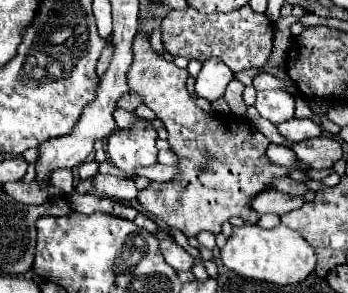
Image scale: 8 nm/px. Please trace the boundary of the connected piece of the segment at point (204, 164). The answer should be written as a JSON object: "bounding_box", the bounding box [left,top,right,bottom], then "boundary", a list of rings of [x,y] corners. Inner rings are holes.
{"bounding_box":[126,32,292,236],"boundary":[[[144,32],[136,34],[134,62],[130,64],[130,70],[126,72],[128,88],[132,92],[138,92],[142,96],[144,104],[150,110],[154,110],[156,116],[164,122],[164,126],[168,130],[168,144],[170,144],[172,152],[180,158],[180,162],[176,166],[180,174],[170,182],[150,182],[148,188],[138,192],[138,202],[142,204],[142,208],[146,212],[162,218],[168,226],[182,230],[186,236],[196,236],[202,230],[218,234],[222,230],[222,222],[230,220],[232,216],[240,216],[242,220],[256,224],[260,214],[256,210],[252,210],[252,204],[250,204],[252,198],[258,192],[268,190],[276,178],[290,176],[292,168],[284,168],[284,166],[278,166],[268,160],[266,148],[270,146],[270,142],[266,140],[266,136],[262,136],[262,132],[258,132],[250,124],[250,120],[246,120],[242,116],[234,116],[234,114],[206,112],[200,106],[196,106],[196,102],[186,92],[186,78],[188,78],[186,70],[180,70],[172,62],[162,60],[160,56],[154,54]]]}

